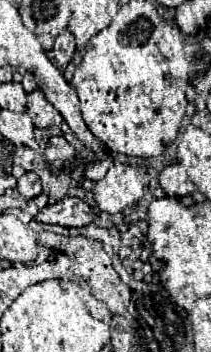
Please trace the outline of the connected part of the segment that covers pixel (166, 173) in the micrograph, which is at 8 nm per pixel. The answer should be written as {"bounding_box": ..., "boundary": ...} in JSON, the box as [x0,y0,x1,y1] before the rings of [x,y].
{"bounding_box":[159,163,195,197],"boundary":[[[177,163],[167,165],[161,171],[159,183],[161,183],[161,189],[165,191],[167,197],[183,197],[183,195],[191,195],[195,191],[195,187],[189,181],[185,169],[181,165],[177,165]]]}

